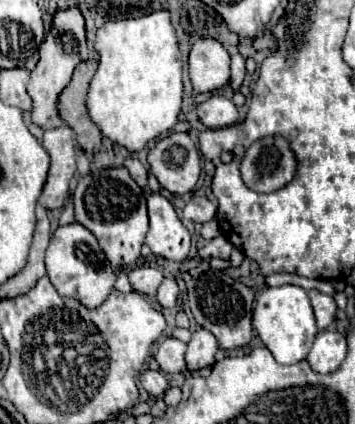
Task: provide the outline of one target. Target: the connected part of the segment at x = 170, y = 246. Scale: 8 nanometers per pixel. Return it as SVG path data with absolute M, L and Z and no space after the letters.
M147 194L149 232L145 244L155 256L183 262L191 250L191 234L179 220L173 204L161 194Z

